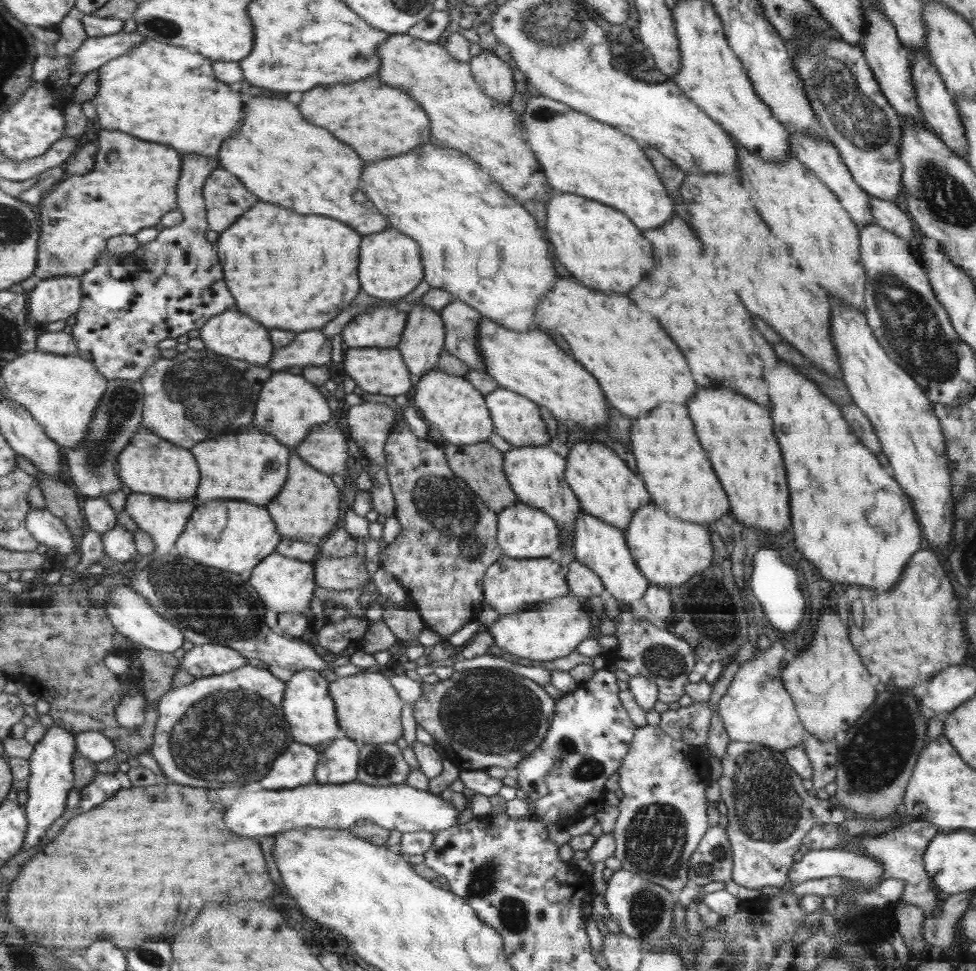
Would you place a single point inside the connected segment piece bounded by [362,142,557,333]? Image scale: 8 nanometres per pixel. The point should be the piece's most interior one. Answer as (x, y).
(439, 196)

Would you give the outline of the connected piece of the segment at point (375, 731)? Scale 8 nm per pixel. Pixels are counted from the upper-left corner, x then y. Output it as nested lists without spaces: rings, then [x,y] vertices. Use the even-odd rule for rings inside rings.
[[[362,671],[347,677],[338,677],[331,684],[332,700],[335,700],[336,712],[339,714],[340,728],[344,729],[344,737],[355,740],[357,743],[376,744],[378,746],[386,743],[394,743],[402,736],[400,726],[400,710],[402,700],[398,691],[392,686],[390,679],[379,673]]]

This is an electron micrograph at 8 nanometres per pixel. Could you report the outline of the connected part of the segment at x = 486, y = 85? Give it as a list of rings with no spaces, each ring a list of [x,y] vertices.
[[[481,50],[480,54],[472,56],[468,63],[483,92],[490,100],[500,104],[510,104],[514,96],[514,80],[512,70],[507,62],[490,50]]]

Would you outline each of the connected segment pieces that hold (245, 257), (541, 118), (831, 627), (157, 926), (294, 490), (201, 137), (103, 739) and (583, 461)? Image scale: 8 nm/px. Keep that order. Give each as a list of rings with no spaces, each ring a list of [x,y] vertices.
[[[268,202],[256,204],[252,212],[244,212],[244,216],[240,216],[240,220],[221,233],[218,240],[220,260],[228,285],[232,284],[230,288],[234,292],[236,309],[248,312],[254,320],[260,320],[260,324],[268,328],[280,326],[294,332],[322,328],[326,322],[336,318],[360,292],[358,274],[352,272],[358,268],[360,238],[360,232],[340,220],[296,214],[288,208]]]
[[[524,84],[520,86],[520,92],[528,96],[526,108],[521,114],[524,134],[526,134],[528,144],[531,145],[531,150],[535,153],[536,160],[542,166],[548,184],[553,190],[588,197],[605,205],[611,205],[626,213],[636,227],[644,230],[662,227],[664,222],[672,219],[672,215],[674,215],[672,214],[674,212],[672,200],[664,192],[662,182],[658,180],[652,164],[644,156],[640,142],[610,124],[600,122],[584,112],[570,108],[564,102],[542,97],[540,94],[537,97],[528,95],[529,87],[526,88]]]
[[[828,601],[814,626],[810,644],[798,655],[789,656],[782,672],[784,688],[790,693],[804,728],[824,741],[834,739],[839,730],[848,730],[878,698],[878,688],[872,688],[862,657],[848,640],[848,626]]]
[[[173,781],[168,785],[133,787],[118,792],[107,803],[74,818],[66,826],[66,830],[56,838],[56,842],[52,842],[44,852],[40,852],[34,860],[30,860],[28,866],[22,868],[20,878],[13,885],[12,892],[8,894],[8,907],[10,907],[12,923],[26,933],[28,940],[40,942],[50,948],[84,953],[92,944],[110,939],[125,950],[130,950],[146,944],[148,941],[159,939],[172,941],[182,929],[194,924],[194,920],[200,916],[200,912],[204,910],[204,906],[208,902],[236,902],[236,900],[264,900],[264,898],[268,898],[274,892],[274,888],[270,888],[270,886],[274,886],[274,882],[270,882],[270,878],[268,878],[268,868],[266,868],[266,860],[262,856],[260,844],[258,844],[258,840],[236,836],[236,832],[232,832],[226,824],[226,810],[228,810],[228,806],[214,802],[210,798],[208,790],[181,785]]]
[[[296,454],[292,460],[292,476],[288,476],[284,492],[280,492],[280,496],[276,496],[276,500],[272,500],[272,504],[268,504],[266,508],[268,512],[272,512],[272,520],[276,520],[276,528],[280,528],[282,538],[317,545],[339,525],[340,491],[326,473],[322,474]]]
[[[148,39],[134,47],[130,53],[105,64],[99,71],[100,91],[93,103],[97,107],[102,129],[128,132],[141,139],[172,144],[186,150],[185,154],[200,153],[220,158],[222,144],[236,132],[242,122],[242,98],[230,84],[226,84],[215,72],[215,62],[208,56],[186,47],[166,44],[161,40]]]
[[[99,730],[76,733],[76,743],[78,752],[96,763],[111,760],[118,751],[112,737]]]
[[[588,440],[571,442],[566,460],[565,480],[574,490],[575,496],[580,496],[579,504],[584,504],[584,511],[622,529],[622,532],[626,532],[632,515],[636,514],[640,507],[650,503],[644,482],[628,469],[610,447]]]

